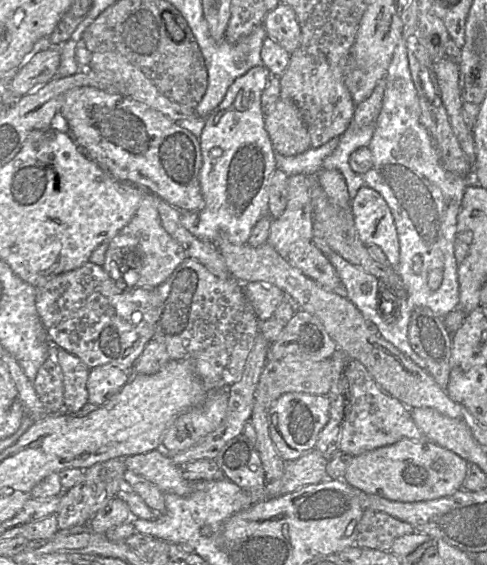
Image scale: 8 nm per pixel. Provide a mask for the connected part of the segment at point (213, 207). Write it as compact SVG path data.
M264 65L251 68L230 85L221 103L205 118L205 127L199 137L202 153L199 183L205 205L199 211L182 212L180 222L191 234L216 246L220 243L248 243L254 225L260 218L269 215L268 184L277 164L276 153L265 128L261 95L271 77L271 72Z

